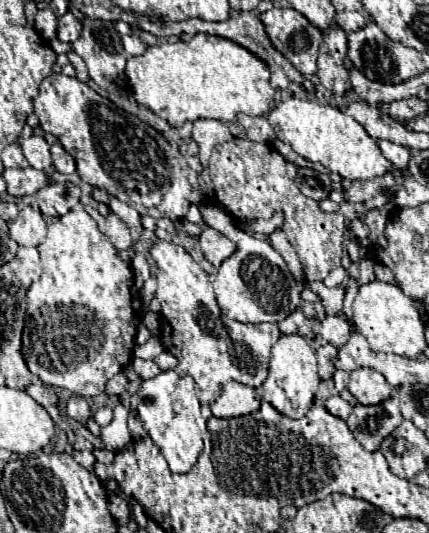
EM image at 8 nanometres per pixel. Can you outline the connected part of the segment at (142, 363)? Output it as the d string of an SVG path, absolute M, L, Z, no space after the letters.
M134 359L132 361L132 367L134 367L134 371L138 373L138 377L140 379L150 379L150 377L156 377L158 373L160 373L160 369L158 369L158 365L154 363L154 361L146 361L146 359Z

